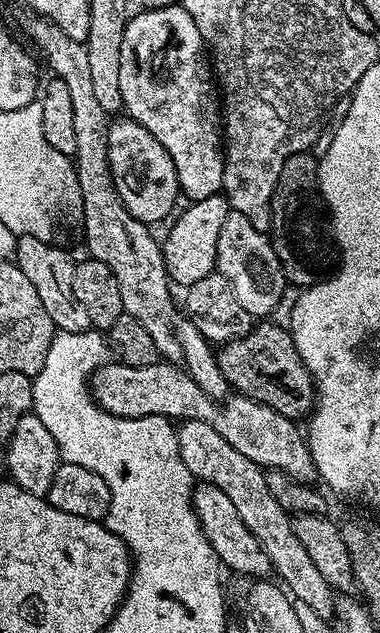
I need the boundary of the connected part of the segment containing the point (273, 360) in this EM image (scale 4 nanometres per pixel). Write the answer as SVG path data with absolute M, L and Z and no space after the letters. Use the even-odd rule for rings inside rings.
M272 322L258 323L247 335L229 341L216 355L223 377L236 395L263 402L263 406L279 410L279 414L294 422L304 421L312 413L317 399L313 375L299 358L299 350L295 350L288 328L281 328Z

